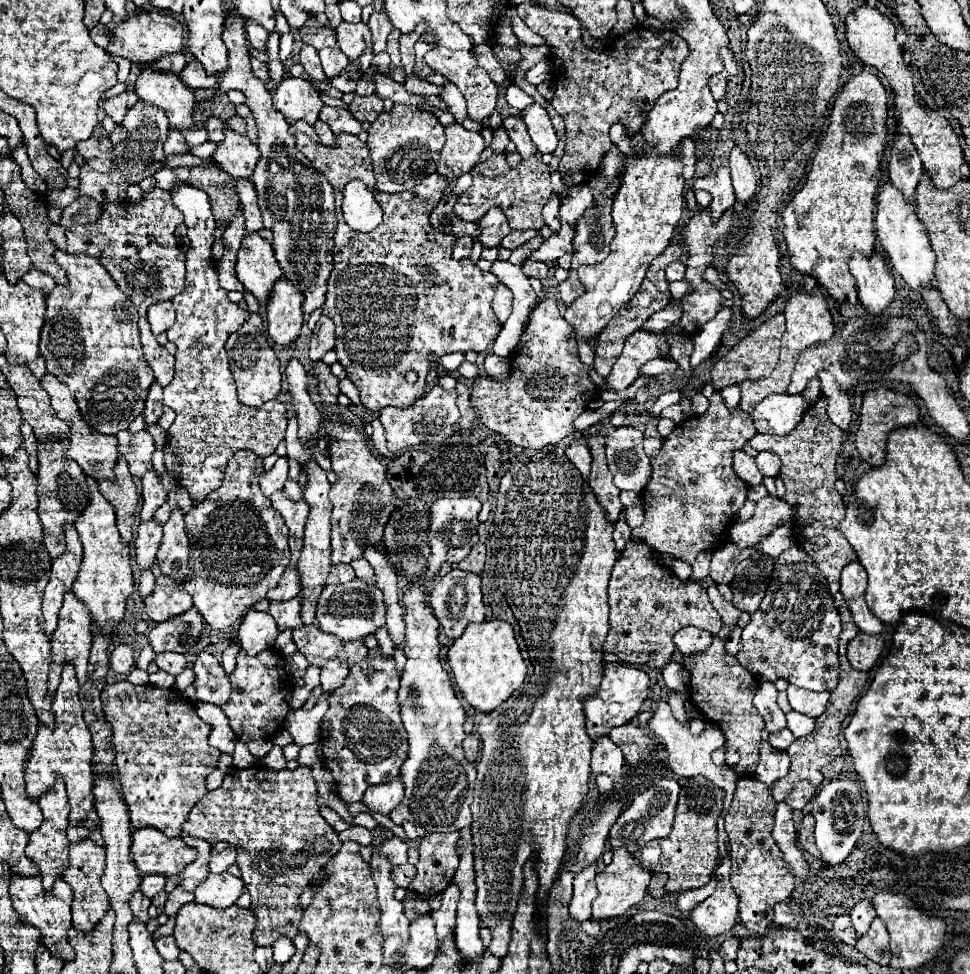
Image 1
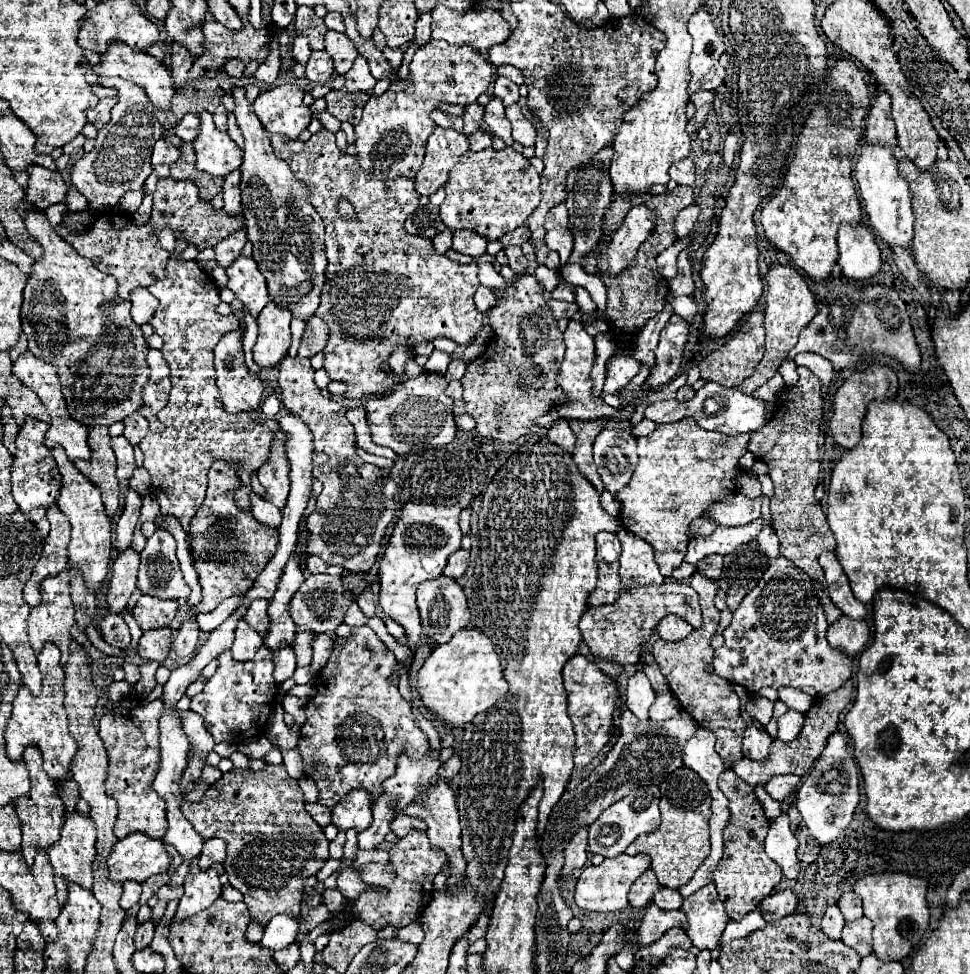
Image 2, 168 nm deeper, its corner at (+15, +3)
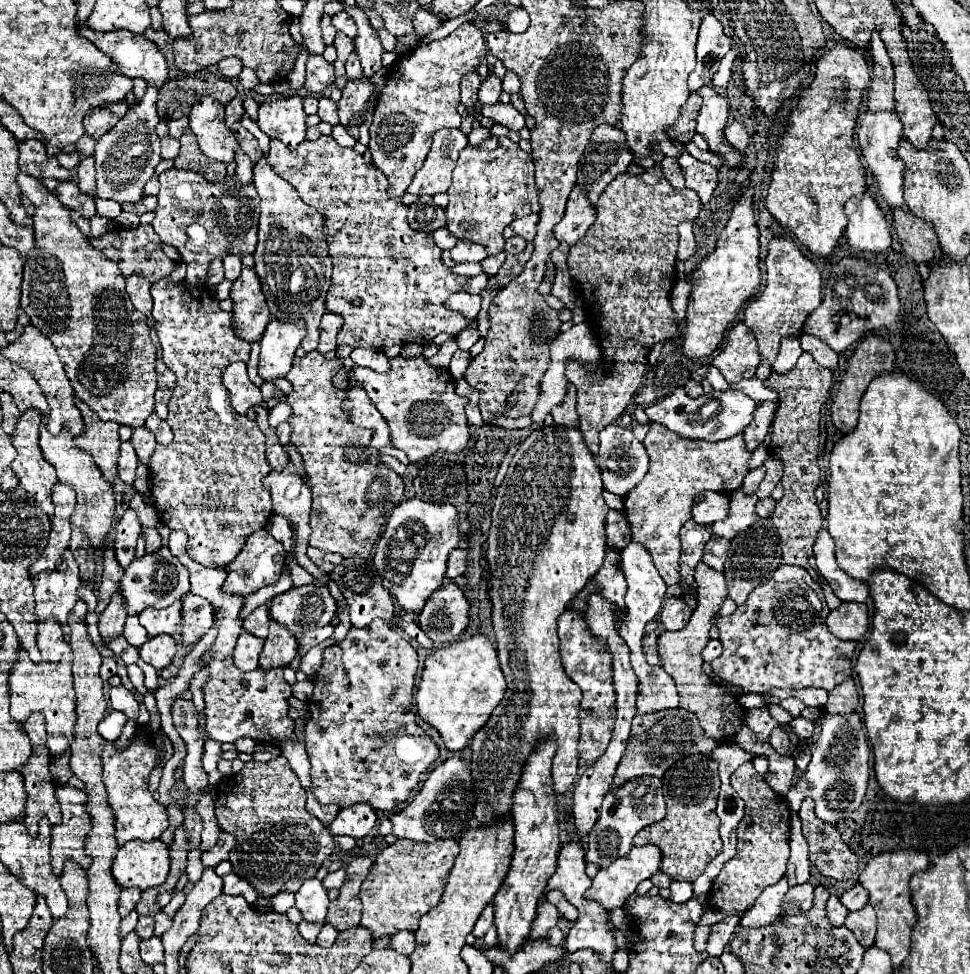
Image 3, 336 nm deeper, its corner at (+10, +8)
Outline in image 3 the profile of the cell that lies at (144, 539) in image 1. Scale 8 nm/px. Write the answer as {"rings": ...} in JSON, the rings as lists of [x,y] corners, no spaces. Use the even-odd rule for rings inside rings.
{"rings":[[[116,594],[112,598],[112,602],[108,604],[108,608],[100,614],[100,620],[98,620],[98,630],[100,630],[102,642],[108,644],[110,640],[122,636],[124,622],[126,622],[126,606],[122,602],[122,596]]]}

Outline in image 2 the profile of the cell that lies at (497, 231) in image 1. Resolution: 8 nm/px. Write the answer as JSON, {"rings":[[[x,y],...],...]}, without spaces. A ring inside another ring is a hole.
{"rings":[[[469,229],[453,231],[453,249],[471,257],[481,257],[485,253],[487,241],[479,233],[469,233]]]}

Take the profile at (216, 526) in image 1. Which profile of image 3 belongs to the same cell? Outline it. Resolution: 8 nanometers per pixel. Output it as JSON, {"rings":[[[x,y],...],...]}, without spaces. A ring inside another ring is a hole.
{"rings":[[[258,530],[252,536],[246,538],[246,544],[242,548],[242,552],[236,556],[236,560],[226,566],[228,570],[228,580],[224,582],[222,590],[230,592],[230,594],[240,594],[240,596],[248,596],[250,592],[256,592],[268,584],[278,582],[278,576],[282,574],[284,568],[284,546],[274,540],[268,530]]]}

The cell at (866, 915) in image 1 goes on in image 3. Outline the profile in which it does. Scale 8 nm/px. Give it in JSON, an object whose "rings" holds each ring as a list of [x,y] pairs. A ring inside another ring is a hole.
{"rings":[[[856,884],[856,886],[852,886],[850,890],[846,890],[846,892],[840,896],[840,900],[842,900],[842,904],[844,904],[848,910],[860,910],[862,904],[868,902],[868,892],[866,892],[866,888],[862,888],[860,884]]]}

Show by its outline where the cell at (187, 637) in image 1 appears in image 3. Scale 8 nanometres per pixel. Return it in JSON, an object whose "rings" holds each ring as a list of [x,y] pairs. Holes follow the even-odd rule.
{"rings":[[[156,636],[156,638],[150,638],[140,648],[140,658],[144,662],[148,662],[150,666],[154,666],[156,670],[162,670],[162,668],[170,666],[174,654],[176,654],[176,644],[174,644],[172,636]]]}

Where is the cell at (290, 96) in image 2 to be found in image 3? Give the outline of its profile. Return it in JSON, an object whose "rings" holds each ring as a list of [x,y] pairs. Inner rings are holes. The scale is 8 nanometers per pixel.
{"rings":[[[300,96],[278,98],[260,104],[258,128],[270,138],[280,140],[288,148],[296,148],[306,138],[306,114]]]}

